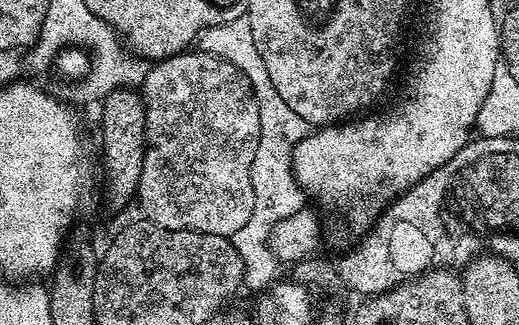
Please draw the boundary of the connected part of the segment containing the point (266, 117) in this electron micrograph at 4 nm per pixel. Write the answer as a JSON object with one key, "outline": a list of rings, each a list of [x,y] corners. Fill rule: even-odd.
{"outline":[[[248,17],[236,18],[227,24],[215,24],[202,30],[199,35],[199,50],[202,54],[210,54],[235,64],[235,68],[241,70],[253,87],[253,95],[259,106],[259,148],[255,148],[255,160],[251,160],[251,188],[255,192],[255,209],[251,211],[251,220],[247,220],[247,224],[243,224],[243,228],[233,234],[231,241],[243,260],[244,285],[250,286],[253,292],[261,292],[272,286],[278,277],[279,263],[269,247],[269,234],[275,224],[287,220],[287,216],[295,216],[295,212],[306,209],[307,206],[307,195],[293,174],[293,149],[297,147],[299,140],[311,133],[311,127],[303,120],[303,116],[295,116],[295,112],[291,112],[291,108],[287,108],[287,103],[279,97],[279,92],[275,92],[275,84],[271,84],[271,76],[267,76],[267,68],[263,68],[263,56],[259,56],[259,48],[255,48],[255,39],[251,37]]]}

